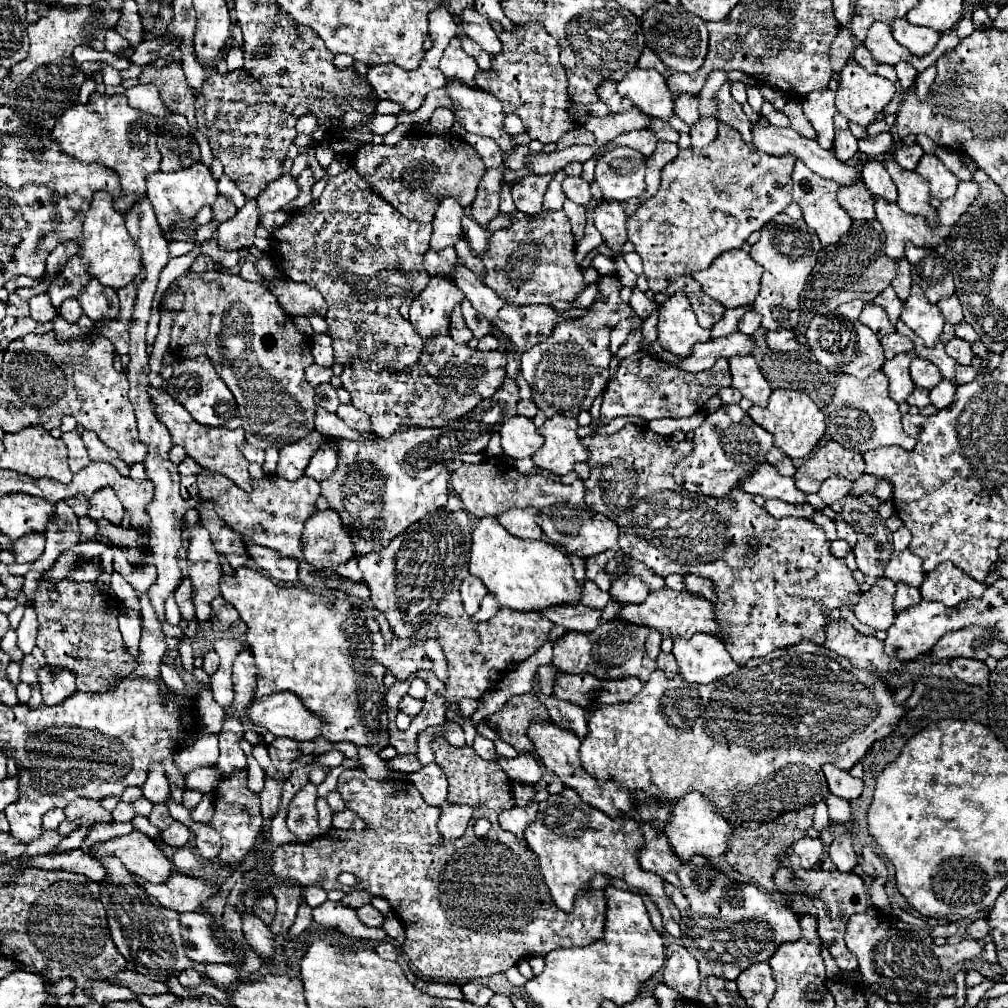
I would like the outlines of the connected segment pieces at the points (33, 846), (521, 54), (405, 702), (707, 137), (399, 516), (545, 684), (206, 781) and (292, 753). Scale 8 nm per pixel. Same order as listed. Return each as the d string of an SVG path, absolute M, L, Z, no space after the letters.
M42 831L42 839L36 839L34 843L24 843L24 853L22 857L36 857L50 853L58 843L62 841L62 835L58 831Z
M542 23L514 25L512 31L500 31L498 39L504 45L504 51L492 57L492 67L488 71L482 71L482 69L478 71L478 75L476 75L478 89L494 95L504 105L506 113L510 111L510 113L518 115L526 127L526 133L532 139L536 139L540 143L556 143L564 133L572 131L572 127L576 123L568 113L568 107L570 107L570 97L566 91L568 81L566 81L566 69L558 61L560 47L558 47L556 39L546 33Z
M404 695L402 701L400 701L400 705L398 705L398 709L400 709L402 713L410 715L410 717L416 717L416 713L420 713L422 707L424 707L424 701L422 701L422 699L414 699L414 697L410 697L410 695Z
M712 115L710 117L700 117L698 123L690 129L692 147L706 147L716 137L716 131L718 131L718 121Z
M506 377L502 381L502 387L490 397L484 399L474 411L468 413L468 417L458 419L452 429L450 427L440 427L440 429L402 429L396 431L390 439L378 439L378 443L356 443L356 441L342 441L340 443L340 459L336 471L330 475L330 479L320 481L320 495L326 497L330 509L334 509L340 517L342 523L346 517L350 517L348 527L354 527L358 533L352 533L354 539L378 539L380 543L356 543L356 555L364 553L378 553L390 539L406 531L412 523L420 521L426 513L436 511L446 505L448 501L448 463L458 459L462 453L480 453L486 449L492 433L498 431L500 421L504 423L508 417L516 413L516 403L518 403L518 385L514 379Z
M550 665L538 667L538 681L540 681L540 689L544 695L552 695L552 687L554 687L554 679L556 679L556 671Z
M200 767L184 777L184 789L212 793L218 785L218 779L220 779L220 775L218 775L218 771L214 771L214 767Z
M278 737L278 739L274 739L274 743L268 749L268 755L270 755L272 763L276 765L278 771L282 771L284 779L290 775L290 763L300 755L300 751L296 747L298 747L298 741Z

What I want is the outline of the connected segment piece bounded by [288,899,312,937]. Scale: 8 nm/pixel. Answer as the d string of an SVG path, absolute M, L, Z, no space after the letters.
M302 899L302 903L298 907L298 913L296 913L296 921L294 921L294 925L292 925L292 929L289 930L288 934L290 937L300 935L300 933L304 933L310 927L310 923L312 923L312 909Z

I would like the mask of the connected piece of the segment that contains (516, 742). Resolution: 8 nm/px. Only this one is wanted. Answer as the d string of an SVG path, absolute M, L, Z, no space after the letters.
M524 693L512 697L502 711L488 717L488 725L496 727L498 737L510 743L518 753L532 753L534 747L528 739L528 723L532 719L550 719L546 707L538 701L534 693Z

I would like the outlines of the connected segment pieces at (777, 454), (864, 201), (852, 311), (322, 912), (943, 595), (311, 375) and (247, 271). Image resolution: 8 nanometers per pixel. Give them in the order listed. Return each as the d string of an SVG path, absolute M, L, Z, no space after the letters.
M772 447L772 449L768 451L766 461L768 461L770 465L774 465L774 467L778 469L778 473L780 473L780 475L784 475L784 477L792 477L792 475L796 473L796 467L794 467L792 459L790 459L790 457L786 457L778 447Z
M854 183L854 187L838 189L838 203L850 213L852 219L874 219L874 197L862 183Z
M854 299L854 301L848 301L848 303L840 305L840 307L838 307L838 313L844 315L844 317L848 317L848 319L858 319L858 315L860 315L862 309L864 309L864 305L866 305L866 303L862 303L860 299Z
M326 901L320 907L314 909L314 921L326 929L340 931L342 935L348 937L360 937L360 939L384 939L386 931L384 929L370 929L366 927L358 915L356 909L350 909L344 903L334 903Z
M944 561L934 571L924 575L920 593L926 601L940 601L946 607L956 607L968 597L982 597L984 587L984 583L974 581L956 565Z
M312 363L310 367L306 367L304 375L306 375L306 381L308 381L312 387L318 387L318 385L330 381L332 369L324 369L324 367L318 367L316 363Z
M244 264L241 266L239 275L247 281L263 282L264 280L264 277L258 272L254 264Z

